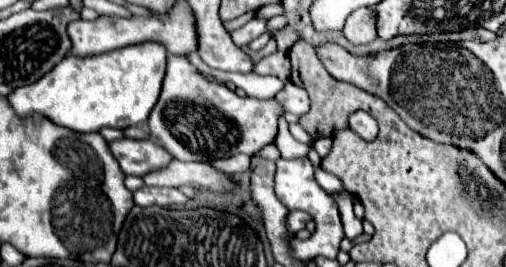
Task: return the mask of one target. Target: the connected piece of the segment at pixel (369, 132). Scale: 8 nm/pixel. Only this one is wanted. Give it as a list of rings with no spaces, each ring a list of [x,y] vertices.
[[[365,111],[352,113],[349,117],[349,125],[357,135],[361,135],[367,141],[373,141],[378,135],[379,127],[376,120]]]

